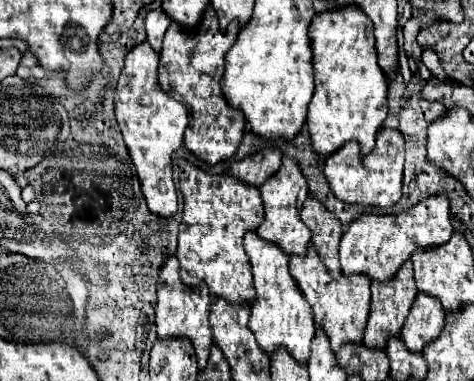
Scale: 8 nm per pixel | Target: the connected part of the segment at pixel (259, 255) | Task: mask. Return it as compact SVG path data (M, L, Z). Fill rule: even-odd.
M256 233L246 235L244 249L252 265L254 287L256 287L256 303L252 305L248 327L254 333L258 347L268 357L272 357L282 347L300 365L306 365L310 359L310 341L316 329L314 329L314 319L310 317L310 305L302 301L298 285L294 285L294 279L288 273L288 257L284 253L278 253L278 249L274 249L272 245L266 245L262 239L256 237Z

